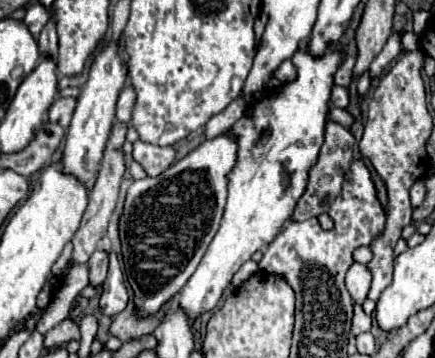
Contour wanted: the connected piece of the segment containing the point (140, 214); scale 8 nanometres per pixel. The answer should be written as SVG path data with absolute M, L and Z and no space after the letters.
M217 136L205 140L159 176L133 180L129 186L119 218L119 238L123 274L133 292L131 300L139 320L157 314L195 272L219 228L227 200L227 176L235 162L237 138Z

